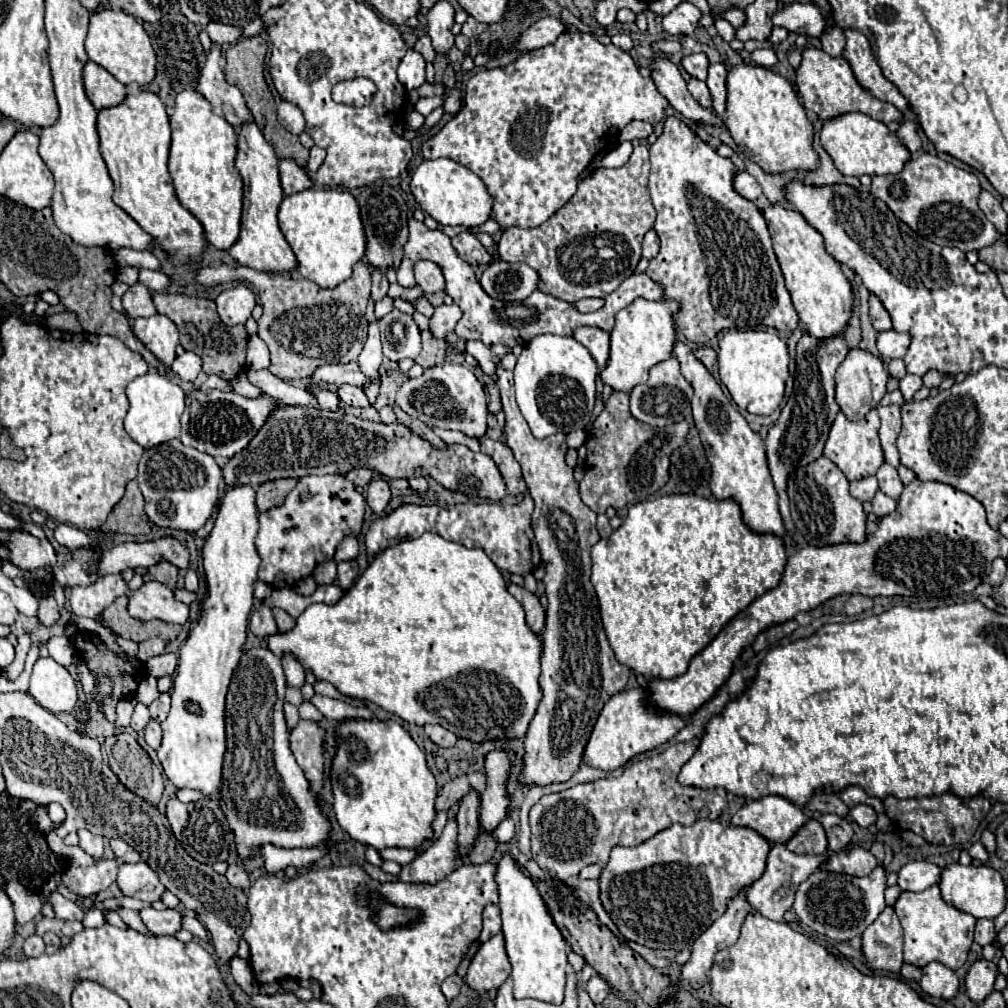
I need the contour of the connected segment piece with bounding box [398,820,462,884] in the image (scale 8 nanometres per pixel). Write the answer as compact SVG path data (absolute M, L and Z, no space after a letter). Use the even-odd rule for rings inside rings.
M448 820L442 836L410 864L402 866L400 882L408 884L436 884L454 872L462 862L456 858L456 820Z

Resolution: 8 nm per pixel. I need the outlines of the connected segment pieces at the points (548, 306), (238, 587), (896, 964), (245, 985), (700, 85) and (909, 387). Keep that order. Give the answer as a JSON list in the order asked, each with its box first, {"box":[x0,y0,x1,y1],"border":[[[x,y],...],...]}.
[{"box":[398,220,662,348],"border":[[[410,220],[408,222],[410,234],[408,234],[408,242],[404,246],[404,262],[400,264],[398,270],[398,284],[400,286],[414,286],[414,264],[416,258],[422,260],[430,260],[436,262],[446,278],[446,294],[454,298],[454,302],[462,308],[464,316],[460,318],[460,322],[456,324],[456,334],[462,340],[480,340],[484,344],[506,344],[510,348],[514,348],[516,344],[528,344],[532,338],[540,336],[540,334],[558,334],[558,336],[572,336],[576,328],[580,326],[592,326],[592,328],[600,328],[604,332],[610,332],[614,326],[614,316],[618,310],[630,306],[638,296],[646,298],[646,300],[660,300],[662,298],[662,286],[658,282],[652,282],[652,278],[648,278],[648,274],[632,274],[630,278],[626,278],[612,294],[606,296],[606,304],[590,314],[580,314],[578,310],[574,310],[568,302],[552,298],[540,290],[534,290],[524,302],[500,302],[490,298],[484,288],[480,286],[480,282],[474,276],[474,270],[468,266],[468,262],[464,262],[458,254],[456,248],[452,246],[450,238],[440,232],[440,230],[428,230],[424,226],[424,222],[418,220]]]},{"box":[158,486,260,794],"border":[[[240,486],[224,492],[216,524],[202,548],[208,598],[202,604],[202,616],[188,640],[180,648],[178,668],[172,686],[172,708],[162,722],[162,746],[158,760],[166,778],[176,788],[192,788],[204,794],[218,794],[222,782],[222,764],[226,750],[224,702],[234,668],[240,662],[246,642],[248,614],[254,600],[254,582],[260,566],[254,540],[258,534],[258,510],[254,490]]]},{"box":[862,906,902,974],"border":[[[888,906],[862,934],[864,964],[870,970],[898,974],[902,966],[902,926]]]},{"box":[230,956,258,994],"border":[[[234,956],[234,958],[230,960],[230,972],[232,972],[236,984],[238,984],[246,994],[254,994],[254,992],[258,992],[258,984],[254,984],[250,964],[248,964],[244,958]]]},{"box":[688,78,712,108],"border":[[[690,78],[690,80],[688,80],[688,90],[690,90],[690,94],[692,94],[704,108],[712,108],[712,98],[710,98],[710,92],[708,92],[706,82],[702,82],[702,80],[698,80],[698,78]]]},{"box":[900,374,922,400],"border":[[[906,374],[906,376],[900,380],[900,392],[902,392],[904,400],[910,400],[920,388],[922,388],[922,378],[920,378],[920,376]]]}]

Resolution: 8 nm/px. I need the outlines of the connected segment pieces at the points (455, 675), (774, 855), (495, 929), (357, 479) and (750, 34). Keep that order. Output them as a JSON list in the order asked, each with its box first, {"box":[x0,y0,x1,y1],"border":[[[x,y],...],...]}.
[{"box":[268,534,542,742],"border":[[[422,534],[416,540],[406,540],[400,542],[392,548],[386,548],[382,554],[378,554],[368,570],[360,576],[360,580],[354,584],[352,590],[348,590],[338,604],[326,606],[326,604],[312,604],[300,614],[296,620],[296,626],[286,632],[286,634],[272,634],[268,640],[268,648],[276,654],[282,656],[284,652],[292,652],[296,658],[300,658],[304,668],[312,668],[318,680],[328,680],[334,684],[342,694],[358,698],[358,700],[368,700],[402,720],[410,724],[438,724],[450,732],[454,732],[458,738],[466,738],[470,742],[486,742],[486,740],[518,740],[528,732],[528,724],[532,722],[542,690],[540,690],[540,658],[542,658],[542,640],[536,632],[528,630],[526,618],[524,618],[524,608],[512,594],[508,594],[506,582],[496,568],[496,564],[484,554],[480,548],[466,548],[462,544],[444,540],[438,534]]]},{"box":[746,844,828,920],"border":[[[772,844],[772,850],[768,854],[768,860],[766,860],[766,870],[762,874],[760,880],[756,880],[750,890],[748,890],[748,896],[746,900],[766,918],[770,920],[782,920],[784,912],[792,908],[792,902],[794,902],[794,892],[798,888],[800,882],[804,882],[812,872],[816,872],[824,860],[826,860],[828,854],[822,854],[822,856],[798,856],[798,854],[792,854],[790,850],[786,850],[784,844]]]},{"box":[480,904,500,942],"border":[[[490,904],[484,908],[484,928],[480,934],[480,942],[486,942],[490,936],[500,932],[500,908],[496,904]]]},{"box":[346,468,372,486],"border":[[[354,468],[354,470],[350,470],[348,474],[346,474],[346,478],[350,480],[350,482],[354,482],[356,486],[368,486],[370,484],[370,480],[372,480],[372,470],[370,468]]]},{"box":[736,16,772,42],"border":[[[746,16],[746,24],[744,28],[740,28],[736,32],[736,38],[740,38],[742,42],[748,40],[768,40],[770,32],[772,32],[772,22],[768,16]]]}]

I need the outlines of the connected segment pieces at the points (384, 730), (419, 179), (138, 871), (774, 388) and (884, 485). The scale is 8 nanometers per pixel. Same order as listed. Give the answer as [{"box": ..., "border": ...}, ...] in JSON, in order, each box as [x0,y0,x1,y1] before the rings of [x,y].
[{"box":[330,720,438,848],"border":[[[348,720],[336,730],[338,754],[330,780],[340,828],[360,844],[382,848],[418,848],[432,840],[438,786],[424,752],[396,722]]]},{"box":[410,158,492,226],"border":[[[436,158],[436,160],[424,160],[416,172],[412,174],[410,190],[420,204],[420,208],[430,214],[438,224],[442,226],[478,226],[490,218],[492,210],[492,198],[484,186],[484,182],[472,174],[462,164],[450,160],[450,158]]]},{"box":[118,862,164,902],"border":[[[136,862],[136,864],[120,864],[118,870],[118,888],[122,890],[124,896],[134,896],[144,902],[158,902],[160,894],[164,894],[164,886],[160,884],[158,876],[146,862]]]},{"box":[718,328,790,416],"border":[[[775,328],[730,330],[720,340],[718,366],[720,380],[728,388],[740,410],[766,416],[772,414],[784,398],[785,384],[790,377],[788,346],[780,340]]]},{"box":[876,462,904,500],"border":[[[884,462],[884,464],[880,466],[880,470],[876,472],[876,478],[878,478],[878,482],[880,482],[880,490],[882,490],[884,494],[888,494],[890,498],[898,500],[898,496],[900,496],[900,492],[902,492],[904,486],[902,486],[902,482],[900,482],[900,478],[898,478],[896,468]]]}]

